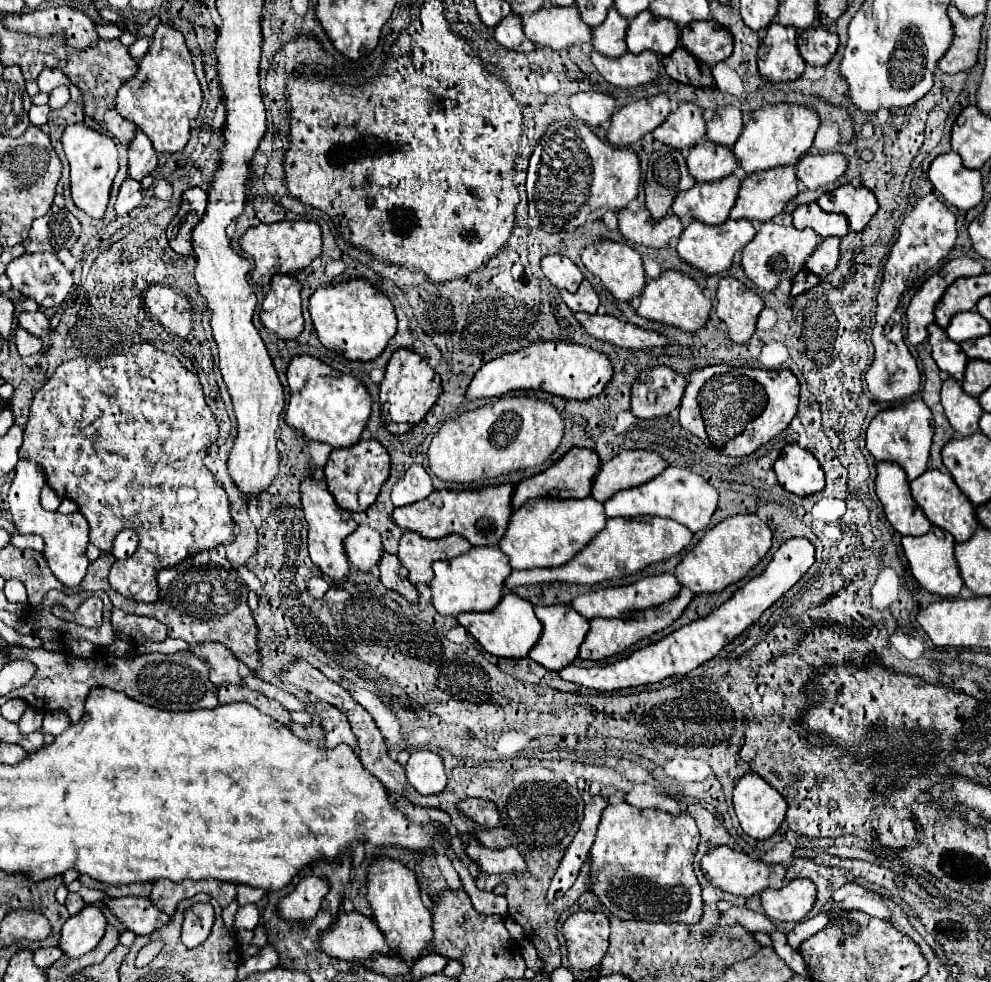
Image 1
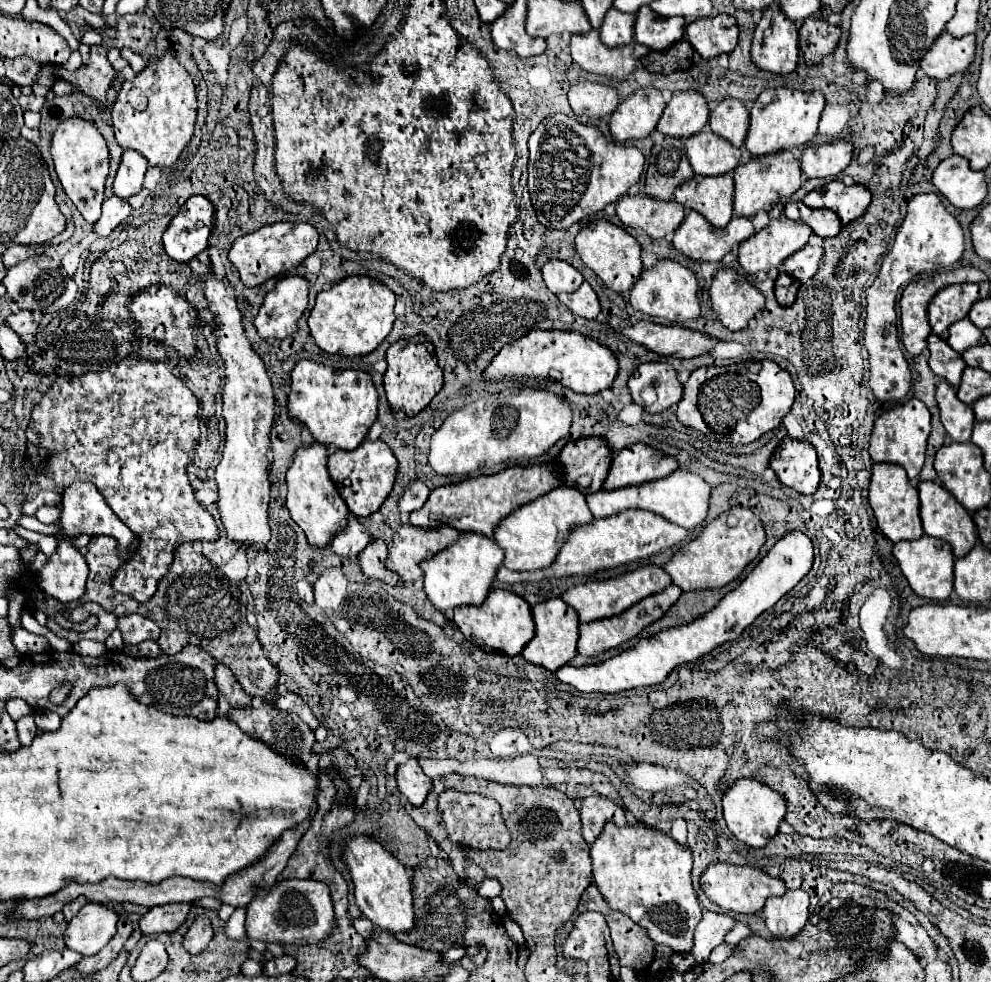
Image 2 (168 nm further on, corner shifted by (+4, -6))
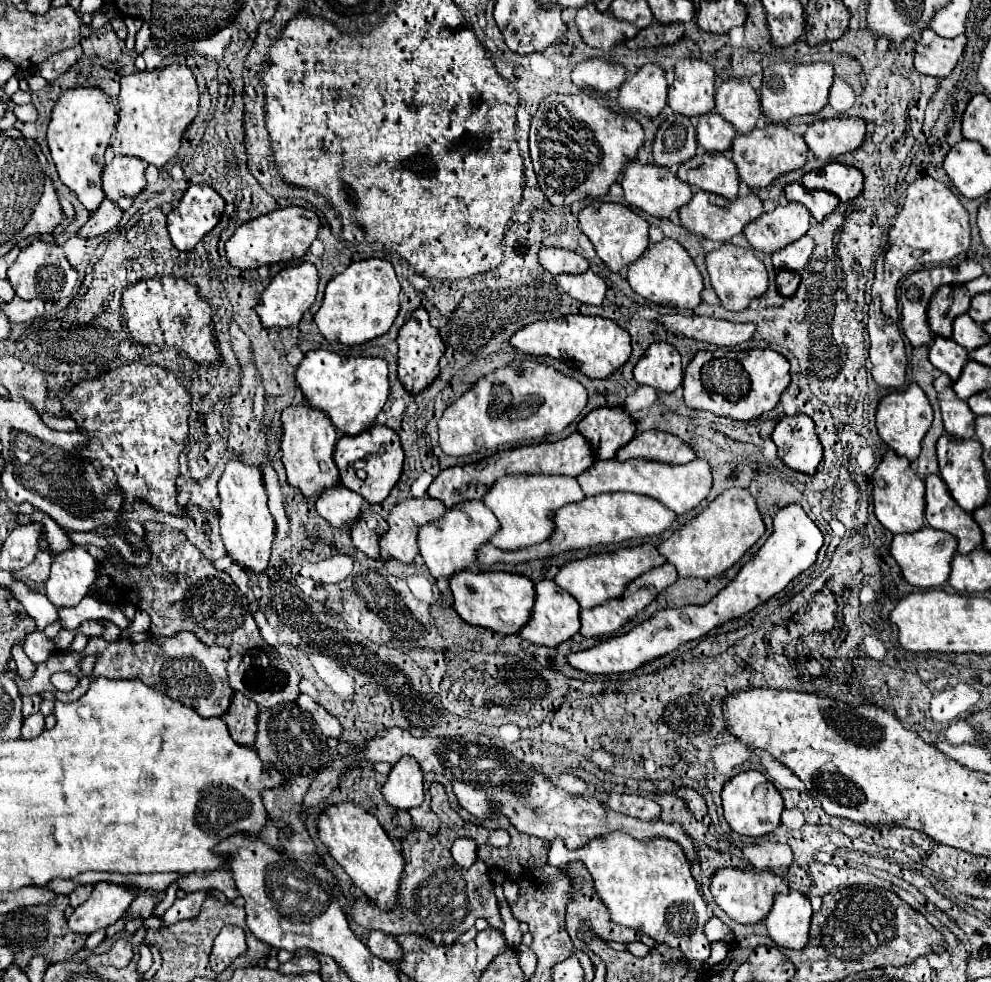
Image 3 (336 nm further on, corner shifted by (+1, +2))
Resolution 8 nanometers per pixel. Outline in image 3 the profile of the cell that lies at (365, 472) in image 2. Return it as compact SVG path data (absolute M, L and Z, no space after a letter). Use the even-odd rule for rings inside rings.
M372 425L368 431L360 433L360 435L354 435L354 437L342 435L336 443L334 461L340 469L340 481L344 487L360 493L368 503L382 503L400 479L402 465L404 465L404 451L400 445L400 437L390 427ZM358 469L364 469L368 473L368 477L364 481L356 477Z

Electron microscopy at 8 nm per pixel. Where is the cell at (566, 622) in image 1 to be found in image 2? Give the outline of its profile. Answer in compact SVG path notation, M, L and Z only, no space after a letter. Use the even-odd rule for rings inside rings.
M549 599L537 603L533 607L533 621L535 621L535 637L523 647L523 657L547 671L557 671L567 665L577 655L577 639L579 639L579 617L577 613L563 601L563 599Z

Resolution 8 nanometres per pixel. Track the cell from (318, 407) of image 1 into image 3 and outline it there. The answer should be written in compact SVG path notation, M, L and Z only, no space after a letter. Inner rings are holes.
M326 349L308 351L296 369L296 381L306 401L322 409L346 435L358 435L368 429L388 399L388 363L382 357L340 357Z

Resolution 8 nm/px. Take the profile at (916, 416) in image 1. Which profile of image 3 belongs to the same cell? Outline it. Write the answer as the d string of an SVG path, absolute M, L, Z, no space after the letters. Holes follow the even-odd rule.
M910 383L904 391L886 395L878 403L878 409L876 409L878 435L882 437L882 441L888 447L892 447L898 455L906 457L908 461L914 461L918 457L922 437L926 435L930 425L932 425L932 407L930 407L930 401L928 401L926 393L916 383Z

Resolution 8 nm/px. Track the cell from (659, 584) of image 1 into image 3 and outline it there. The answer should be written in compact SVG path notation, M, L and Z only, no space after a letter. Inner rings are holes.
M642 543L636 547L620 547L614 553L596 553L596 555L590 555L586 559L570 561L570 563L560 567L554 581L564 591L568 591L580 603L582 609L592 609L600 603L606 603L608 599L620 597L630 581L634 581L642 573L646 573L662 563L666 563L666 559L658 553L658 549L650 543Z

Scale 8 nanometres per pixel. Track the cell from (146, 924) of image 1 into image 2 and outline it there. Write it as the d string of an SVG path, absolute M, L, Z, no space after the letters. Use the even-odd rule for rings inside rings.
M173 903L173 905L157 905L151 907L141 919L139 929L143 935L149 933L173 933L185 921L189 913L189 903Z

